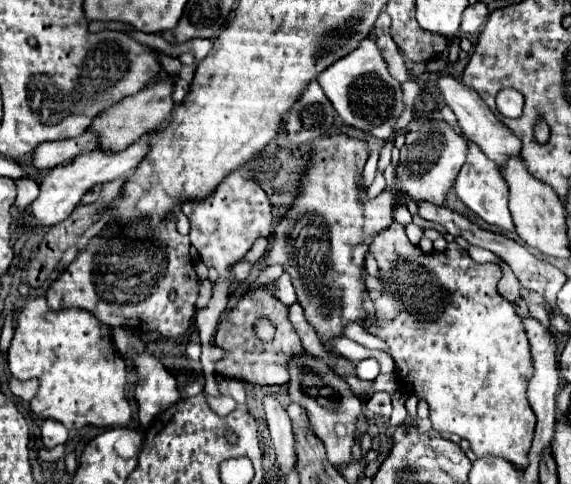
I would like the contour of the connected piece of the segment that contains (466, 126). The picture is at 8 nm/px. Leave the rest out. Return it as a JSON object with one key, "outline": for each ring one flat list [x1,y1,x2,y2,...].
{"outline":[[442,74,442,76,438,76,438,90,444,96,446,104,452,108,452,112,456,114,456,118,458,118,458,122,460,122,462,132,466,134,466,138,472,140,472,142,476,142,490,160,494,160,500,168,504,168,506,162,508,162,508,158,520,156,520,140,518,140,518,136,512,134,512,130,508,126,504,126,488,110,488,106,484,104,484,100,480,100,480,96,476,96,476,92,472,88,464,86,462,82,458,82,452,76,444,76]]}

